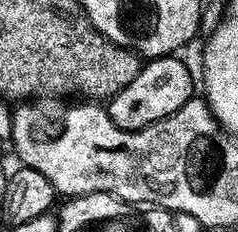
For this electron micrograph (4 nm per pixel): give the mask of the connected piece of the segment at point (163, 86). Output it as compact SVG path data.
M170 54L142 63L141 72L135 74L135 78L131 78L126 88L119 90L108 101L107 111L117 128L122 128L124 132L143 130L175 114L175 110L182 108L188 100L194 99L193 76L181 58L180 55Z

